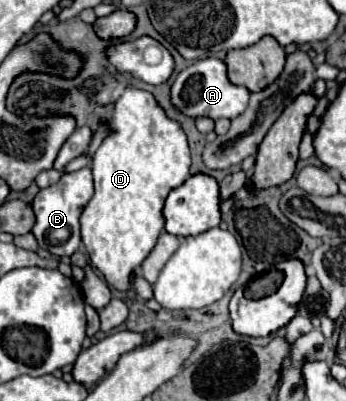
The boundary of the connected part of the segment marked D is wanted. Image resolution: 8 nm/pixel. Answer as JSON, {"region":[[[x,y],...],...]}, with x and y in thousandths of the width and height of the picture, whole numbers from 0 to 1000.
{"region":[[[364,217],[312,297],[318,337],[266,392],[272,491],[237,526],[237,606],[260,651],[335,721],[376,721],[376,681],[405,666],[474,576],[468,516],[486,481],[543,446],[549,367],[526,312],[480,287],[439,232]]]}

